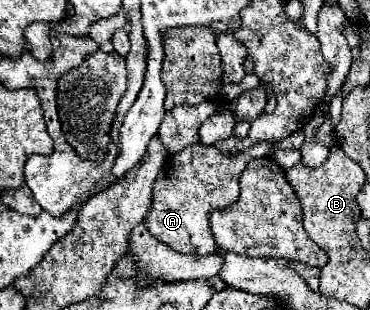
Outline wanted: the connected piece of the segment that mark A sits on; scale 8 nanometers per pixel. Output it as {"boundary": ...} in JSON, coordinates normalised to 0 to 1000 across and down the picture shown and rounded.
{"boundary":[[[538,461],[500,474],[500,487],[478,494],[462,513],[462,532],[451,532],[451,558],[443,558],[441,539],[419,577],[414,661],[397,700],[403,752],[435,784],[500,823],[522,816],[549,829],[559,816],[581,816],[586,790],[565,739],[565,687],[641,648],[646,571],[657,545],[673,532],[673,519],[722,506],[727,487],[732,461],[689,461],[684,474],[641,500],[603,500],[592,481]]]}

